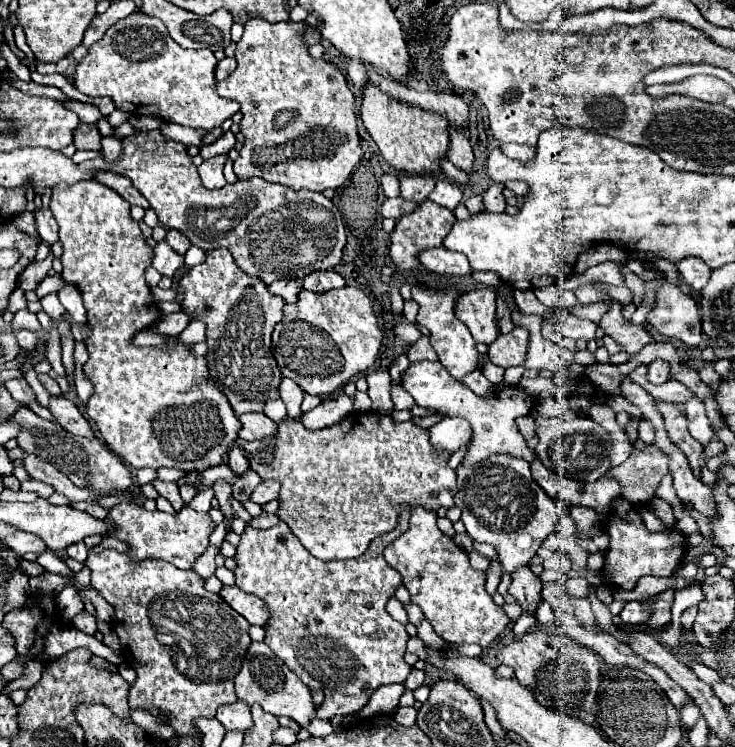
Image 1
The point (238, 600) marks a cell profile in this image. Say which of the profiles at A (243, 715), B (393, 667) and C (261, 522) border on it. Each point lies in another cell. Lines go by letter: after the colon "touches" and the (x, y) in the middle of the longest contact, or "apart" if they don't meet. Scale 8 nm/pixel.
A: apart
B: touches (260, 598)
C: apart

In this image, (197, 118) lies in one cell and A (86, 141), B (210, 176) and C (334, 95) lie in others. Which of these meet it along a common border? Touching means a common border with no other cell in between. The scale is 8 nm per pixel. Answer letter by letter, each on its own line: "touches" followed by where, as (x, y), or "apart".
A: apart
B: apart
C: touches (226, 98)

